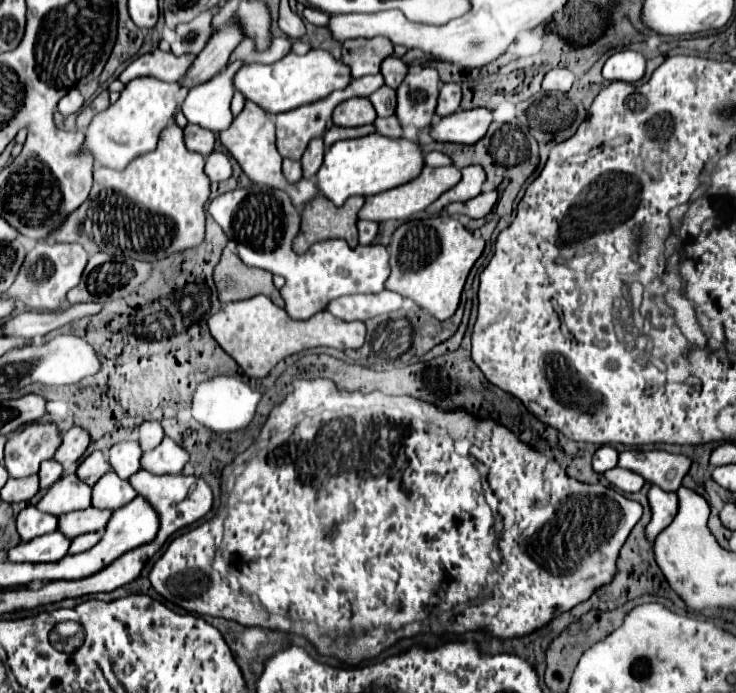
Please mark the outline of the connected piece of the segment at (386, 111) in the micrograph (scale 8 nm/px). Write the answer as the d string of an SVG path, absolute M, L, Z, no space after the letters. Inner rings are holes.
M381 86L379 90L375 90L369 96L369 100L375 106L377 116L387 118L387 116L393 116L395 114L395 90L391 90L387 86Z

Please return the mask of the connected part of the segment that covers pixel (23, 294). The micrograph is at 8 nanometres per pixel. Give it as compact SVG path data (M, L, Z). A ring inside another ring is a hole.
M37 242L37 246L27 254L17 280L9 288L5 296L15 298L21 304L27 304L31 308L47 308L47 310L57 310L61 302L65 300L65 294L75 288L81 280L81 274L87 266L89 254L85 252L83 246L77 244L47 244L47 242Z

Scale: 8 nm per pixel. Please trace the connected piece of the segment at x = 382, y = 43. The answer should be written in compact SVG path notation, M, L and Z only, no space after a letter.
M355 38L341 46L341 62L351 68L353 78L379 74L381 62L393 56L393 44L387 38Z

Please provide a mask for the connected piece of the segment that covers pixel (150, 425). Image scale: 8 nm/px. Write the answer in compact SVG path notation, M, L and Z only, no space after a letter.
M143 422L139 430L141 430L139 444L141 444L143 450L153 450L155 446L161 444L161 440L165 436L165 430L159 422Z

